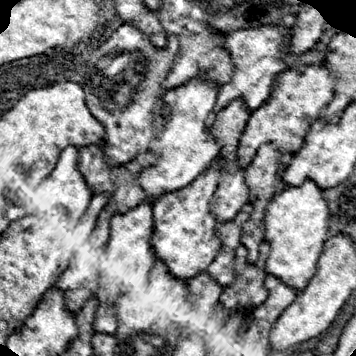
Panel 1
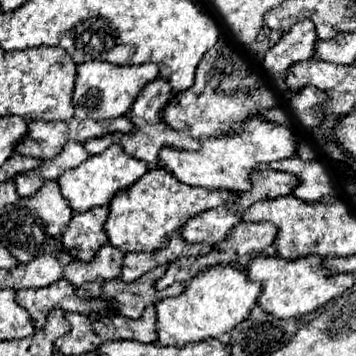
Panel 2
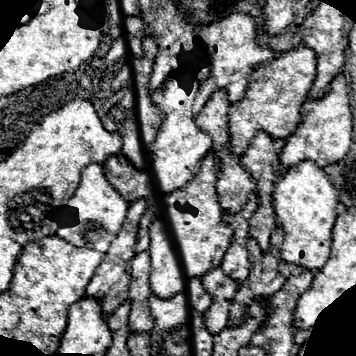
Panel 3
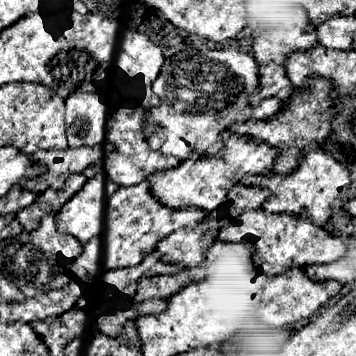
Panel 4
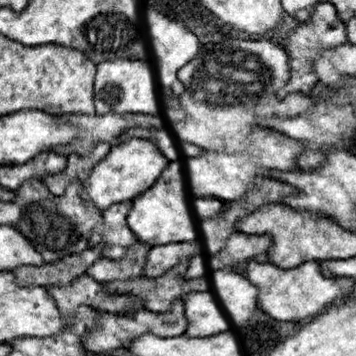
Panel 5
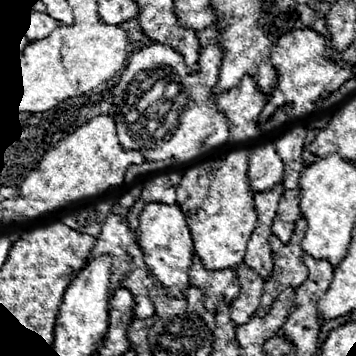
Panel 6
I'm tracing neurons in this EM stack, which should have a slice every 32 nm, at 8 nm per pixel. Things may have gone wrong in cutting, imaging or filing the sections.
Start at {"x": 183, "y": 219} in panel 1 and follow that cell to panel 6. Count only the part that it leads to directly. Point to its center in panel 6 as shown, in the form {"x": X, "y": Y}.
{"x": 218, "y": 200}

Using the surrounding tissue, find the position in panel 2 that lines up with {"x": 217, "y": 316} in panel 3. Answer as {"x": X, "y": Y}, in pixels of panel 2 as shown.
{"x": 83, "y": 275}

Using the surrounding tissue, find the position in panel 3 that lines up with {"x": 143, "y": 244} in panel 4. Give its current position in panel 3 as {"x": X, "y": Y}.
{"x": 217, "y": 214}

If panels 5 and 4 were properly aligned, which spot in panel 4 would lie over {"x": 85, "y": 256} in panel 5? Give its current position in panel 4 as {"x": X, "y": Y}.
{"x": 73, "y": 291}

